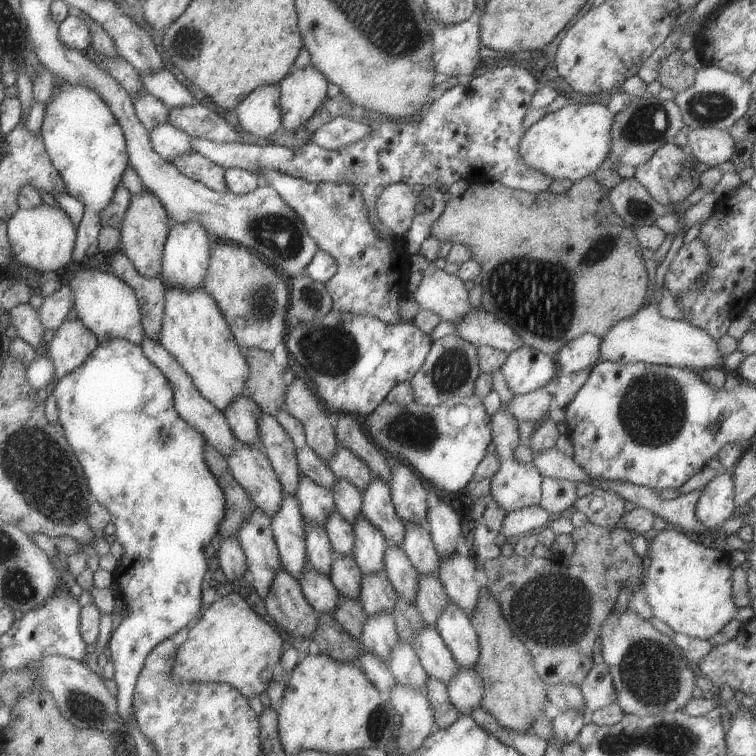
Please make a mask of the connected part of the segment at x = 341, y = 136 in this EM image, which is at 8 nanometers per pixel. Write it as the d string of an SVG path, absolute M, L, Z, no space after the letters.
M336 117L312 133L310 143L325 149L339 149L364 138L371 128L358 118Z

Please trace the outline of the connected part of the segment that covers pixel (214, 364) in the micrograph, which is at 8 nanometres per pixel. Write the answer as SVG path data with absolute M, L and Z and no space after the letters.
M164 284L164 312L158 342L191 378L195 389L215 408L224 409L245 392L248 367L217 304L203 288L181 289Z

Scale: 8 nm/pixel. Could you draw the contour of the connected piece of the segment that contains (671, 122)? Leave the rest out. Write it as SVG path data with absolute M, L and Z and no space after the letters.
M655 97L635 102L614 115L610 129L610 150L607 160L615 169L627 164L637 167L645 163L666 143L673 142L674 137L681 130L685 130L679 108L674 100L659 101Z

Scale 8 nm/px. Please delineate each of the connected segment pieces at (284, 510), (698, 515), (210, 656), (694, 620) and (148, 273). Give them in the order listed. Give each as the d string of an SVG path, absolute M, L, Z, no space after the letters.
M284 494L278 509L270 517L270 528L278 551L281 568L297 580L300 578L300 573L306 564L303 522L304 519L297 500L293 495Z
M724 470L701 489L701 495L695 506L695 519L705 529L711 531L732 518L734 504L734 481Z
M235 588L222 590L217 599L207 606L201 619L189 628L187 639L176 651L172 677L176 683L226 683L247 700L264 692L273 676L273 666L280 662L281 636L261 620Z
M668 526L659 532L649 545L648 568L644 572L642 588L651 615L667 625L674 633L707 641L730 620L735 619L741 624L750 620L755 614L749 607L737 608L732 602L731 569L733 563L729 554L724 551L711 550L693 542L685 532Z
M145 188L140 194L131 194L131 201L125 210L120 230L120 251L127 256L133 267L143 277L154 278L162 271L162 249L171 222L160 201Z

